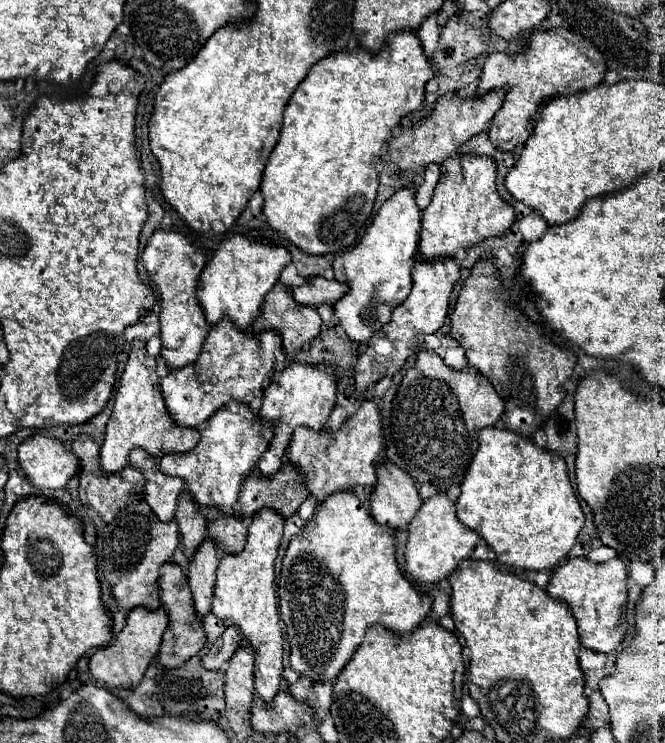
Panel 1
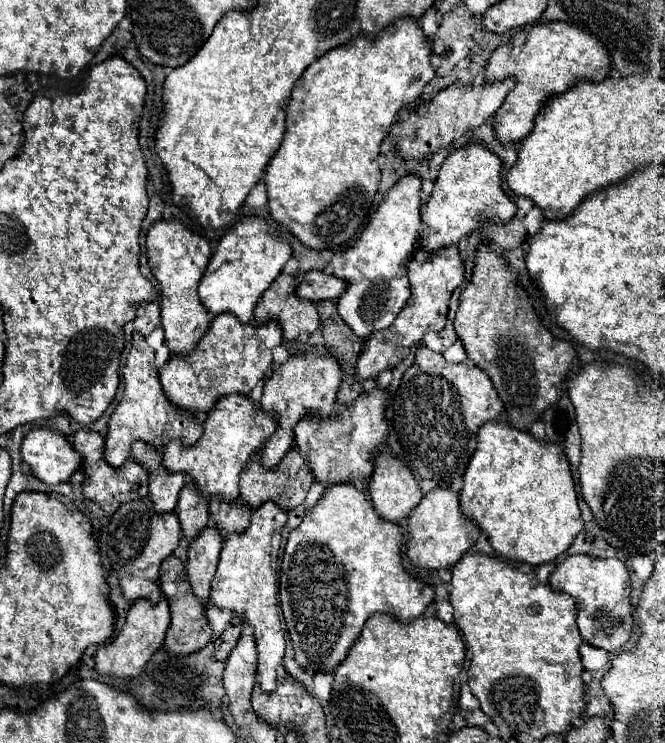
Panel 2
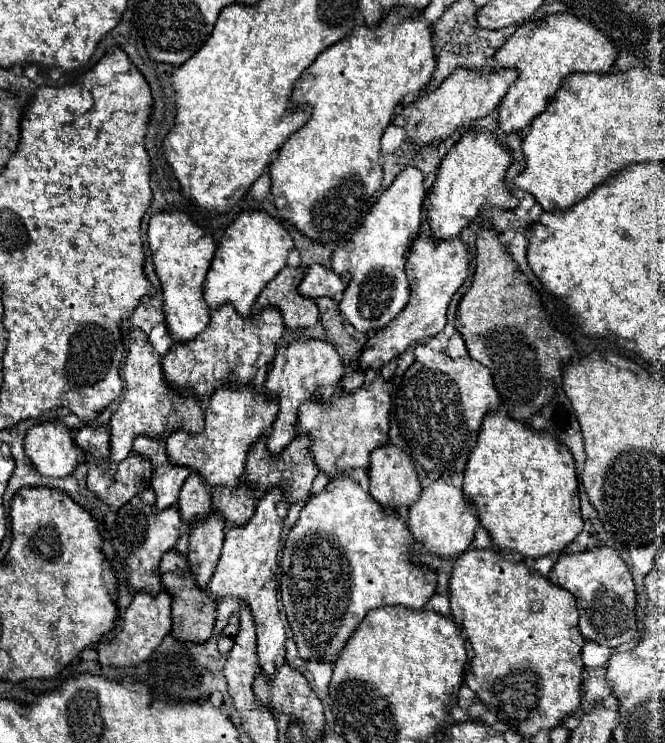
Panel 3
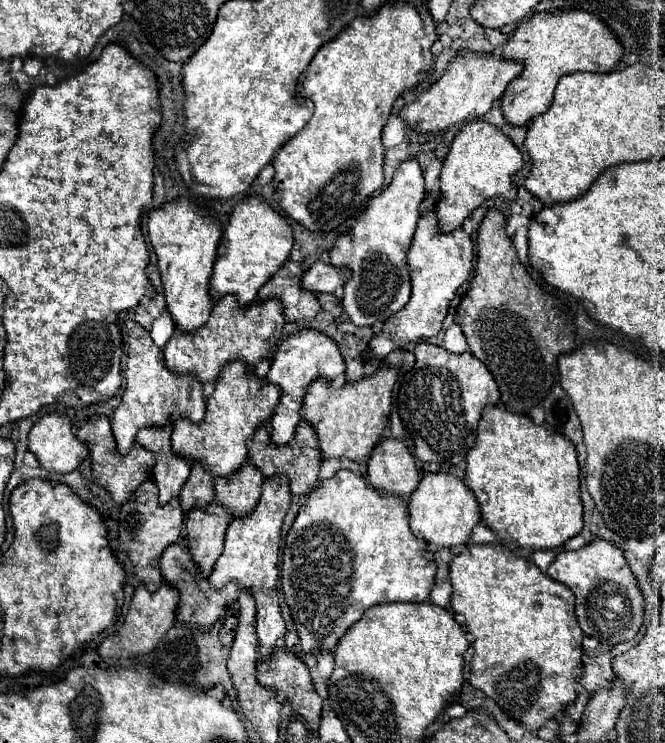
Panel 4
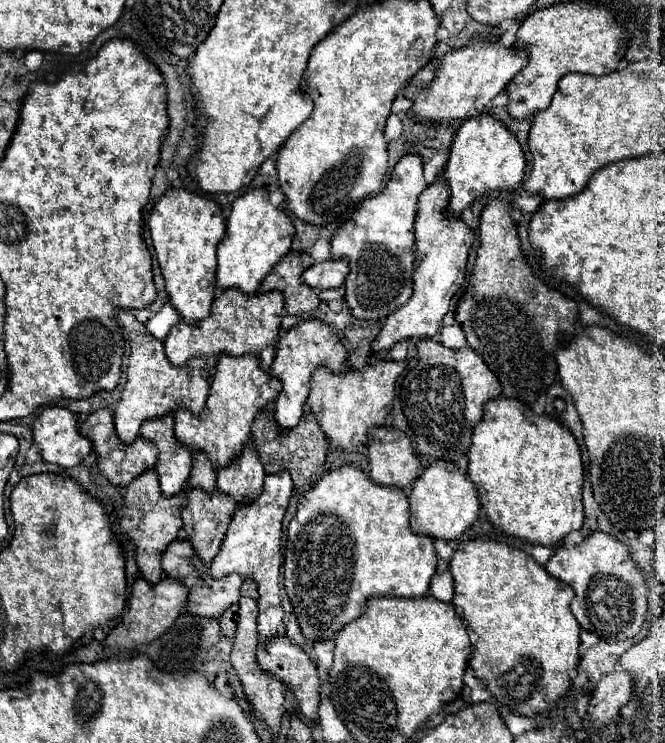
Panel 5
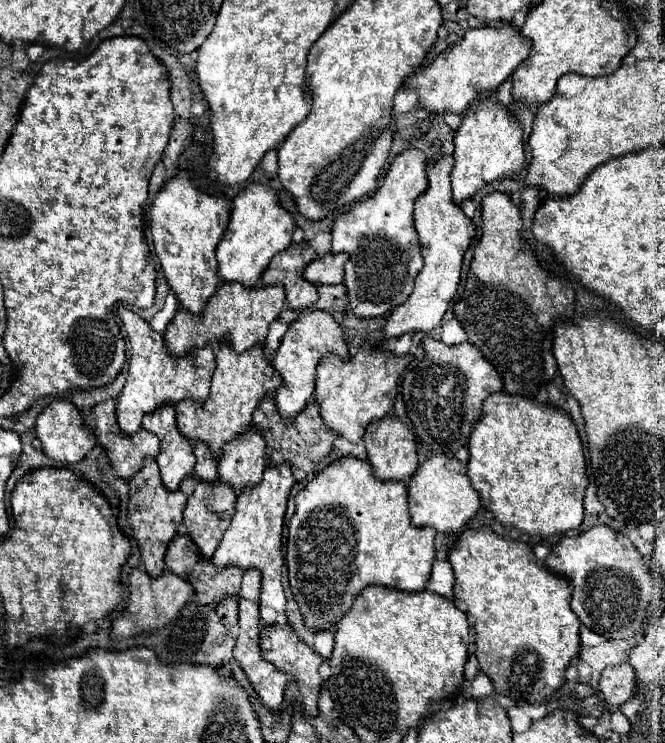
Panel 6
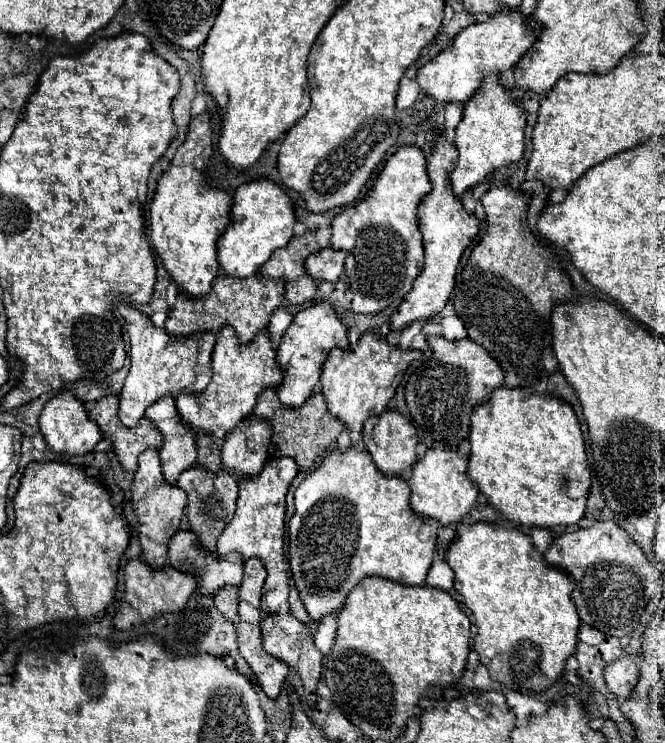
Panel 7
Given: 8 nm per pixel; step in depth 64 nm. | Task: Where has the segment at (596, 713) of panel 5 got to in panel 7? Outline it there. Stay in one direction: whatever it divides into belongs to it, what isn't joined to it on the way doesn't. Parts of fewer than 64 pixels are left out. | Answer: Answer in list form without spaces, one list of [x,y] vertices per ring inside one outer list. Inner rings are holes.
[[[626,654],[606,666],[606,684],[612,694],[616,694],[620,700],[628,698],[638,684],[640,678],[640,660],[642,654]]]

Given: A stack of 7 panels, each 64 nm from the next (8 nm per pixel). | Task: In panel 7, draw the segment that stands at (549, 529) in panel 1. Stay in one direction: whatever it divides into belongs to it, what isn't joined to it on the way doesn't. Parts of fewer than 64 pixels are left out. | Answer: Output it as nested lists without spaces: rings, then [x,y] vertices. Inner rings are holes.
[[[500,386],[484,404],[474,408],[470,444],[468,476],[506,520],[554,528],[576,526],[584,516],[591,470],[586,464],[578,416],[562,398]]]

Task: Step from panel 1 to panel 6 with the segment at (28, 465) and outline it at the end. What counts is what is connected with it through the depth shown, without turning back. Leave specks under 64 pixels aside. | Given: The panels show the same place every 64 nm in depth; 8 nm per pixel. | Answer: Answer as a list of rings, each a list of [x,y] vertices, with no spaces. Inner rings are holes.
[[[62,398],[60,400],[52,400],[42,410],[42,414],[36,420],[36,434],[38,434],[40,442],[42,442],[42,450],[46,452],[46,456],[54,458],[56,462],[60,462],[64,466],[80,462],[96,446],[96,436],[94,436],[92,430],[88,430],[84,426],[80,410],[72,402],[62,400]]]

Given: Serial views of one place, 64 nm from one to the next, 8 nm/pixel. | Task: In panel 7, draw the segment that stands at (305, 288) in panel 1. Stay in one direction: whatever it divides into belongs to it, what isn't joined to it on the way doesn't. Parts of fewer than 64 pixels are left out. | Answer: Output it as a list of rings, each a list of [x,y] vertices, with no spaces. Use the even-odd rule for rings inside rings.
[[[322,248],[314,254],[310,254],[304,262],[306,272],[314,280],[328,280],[336,282],[340,274],[344,272],[344,258],[348,256],[346,250],[334,250],[334,248]]]

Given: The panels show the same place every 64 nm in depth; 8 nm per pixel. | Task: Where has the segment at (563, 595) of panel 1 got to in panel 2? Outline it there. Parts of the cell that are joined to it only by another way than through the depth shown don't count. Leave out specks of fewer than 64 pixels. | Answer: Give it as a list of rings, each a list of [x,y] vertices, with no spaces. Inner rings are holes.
[[[588,554],[566,556],[558,562],[556,570],[550,574],[548,584],[556,592],[566,592],[576,600],[578,606],[578,628],[584,642],[604,648],[608,652],[620,650],[622,644],[628,642],[634,626],[630,592],[632,582],[628,576],[628,568],[618,558],[594,558]]]

